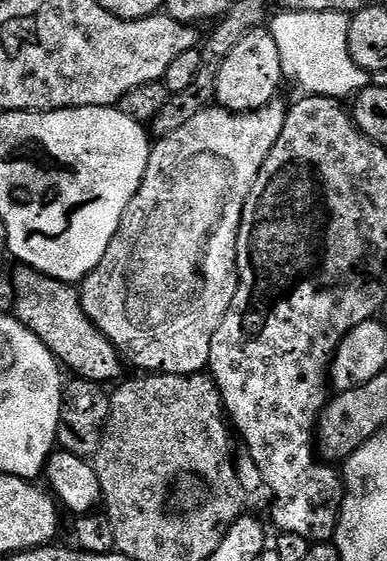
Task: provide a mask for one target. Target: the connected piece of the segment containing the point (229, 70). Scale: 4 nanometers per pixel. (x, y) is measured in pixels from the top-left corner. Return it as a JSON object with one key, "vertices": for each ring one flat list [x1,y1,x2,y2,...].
{"vertices":[[258,28,247,32,232,52,227,52,223,64,217,73,215,84,215,102,222,110,231,110,234,114,246,114,258,110,278,97,277,89,283,83,281,61,273,43,272,33,268,29]]}

